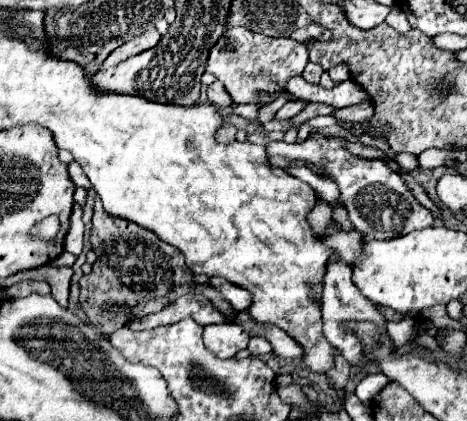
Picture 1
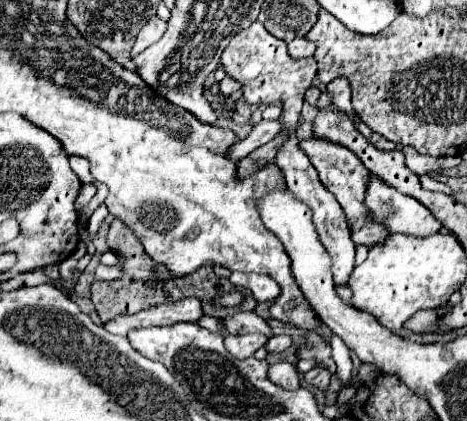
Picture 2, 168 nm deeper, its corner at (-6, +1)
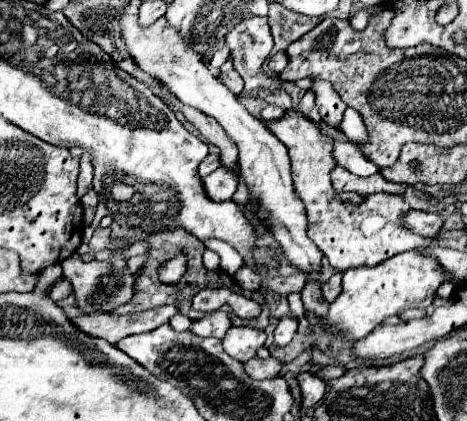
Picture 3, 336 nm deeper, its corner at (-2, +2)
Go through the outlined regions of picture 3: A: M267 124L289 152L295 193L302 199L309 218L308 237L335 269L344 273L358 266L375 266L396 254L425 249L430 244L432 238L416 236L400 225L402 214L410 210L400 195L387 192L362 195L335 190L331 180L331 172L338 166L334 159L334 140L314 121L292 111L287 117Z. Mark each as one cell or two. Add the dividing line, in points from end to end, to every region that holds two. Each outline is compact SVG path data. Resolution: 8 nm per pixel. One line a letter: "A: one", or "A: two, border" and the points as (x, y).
A: one

